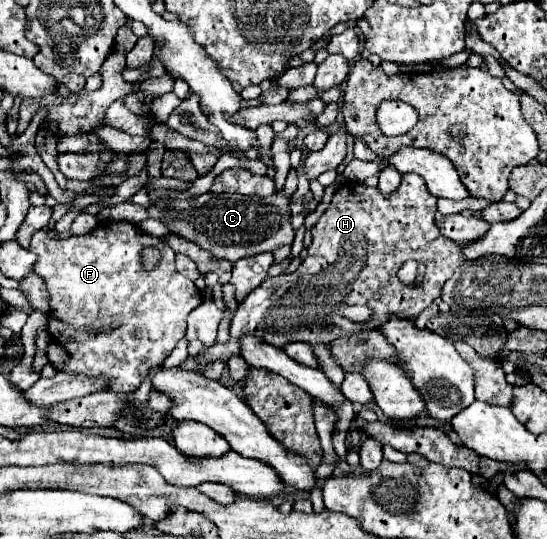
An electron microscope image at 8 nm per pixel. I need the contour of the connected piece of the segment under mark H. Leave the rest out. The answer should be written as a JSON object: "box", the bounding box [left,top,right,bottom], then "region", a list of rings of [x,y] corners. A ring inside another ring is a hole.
{"box":[180,173,464,371],"region":[[[412,173],[402,175],[400,189],[396,189],[396,193],[392,193],[392,197],[384,197],[382,193],[378,193],[378,187],[366,187],[358,181],[344,183],[334,193],[328,211],[312,227],[312,245],[310,245],[308,257],[300,265],[300,269],[290,275],[266,279],[258,289],[254,289],[240,303],[240,307],[232,319],[234,327],[230,327],[230,341],[226,345],[220,345],[220,343],[212,345],[198,359],[192,359],[192,357],[186,359],[180,365],[180,369],[194,371],[202,363],[210,363],[216,359],[228,361],[228,357],[232,353],[240,353],[242,335],[252,335],[270,345],[284,347],[292,341],[330,343],[336,337],[354,335],[354,333],[364,331],[364,327],[350,323],[348,319],[344,319],[342,313],[338,313],[344,305],[364,305],[366,303],[376,311],[374,315],[378,321],[386,321],[390,315],[398,315],[402,319],[416,319],[436,297],[440,297],[444,283],[454,275],[458,265],[464,263],[460,247],[454,241],[446,239],[434,223],[436,201],[438,201],[438,197],[432,197],[428,193],[424,181]],[[406,261],[416,261],[416,263],[424,265],[426,273],[434,273],[434,275],[422,275],[418,289],[410,289],[410,285],[406,285],[398,279],[398,269]]]}

